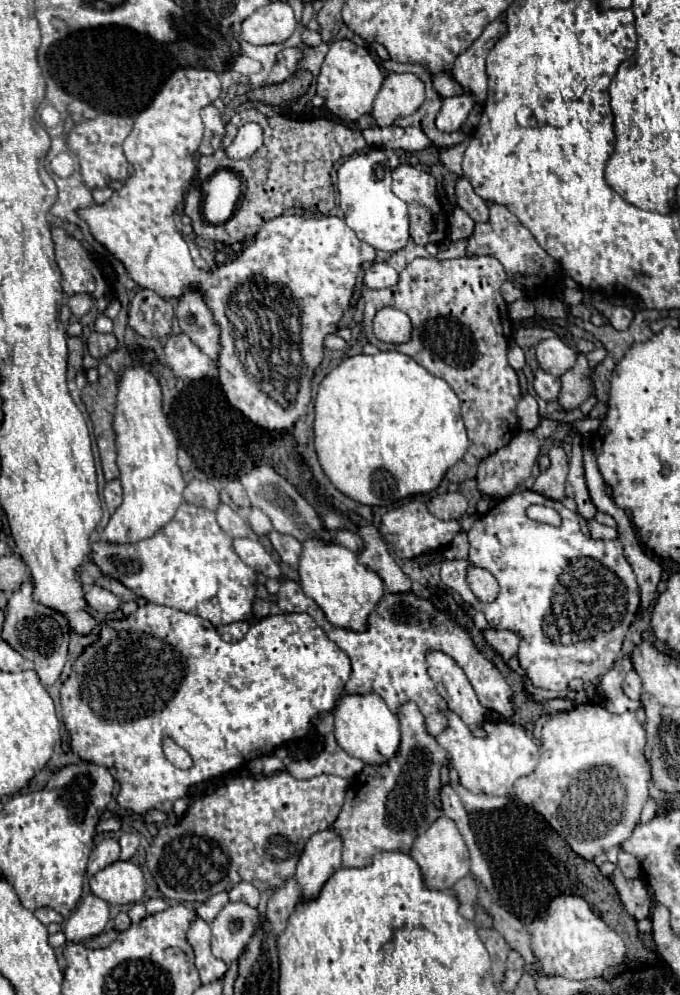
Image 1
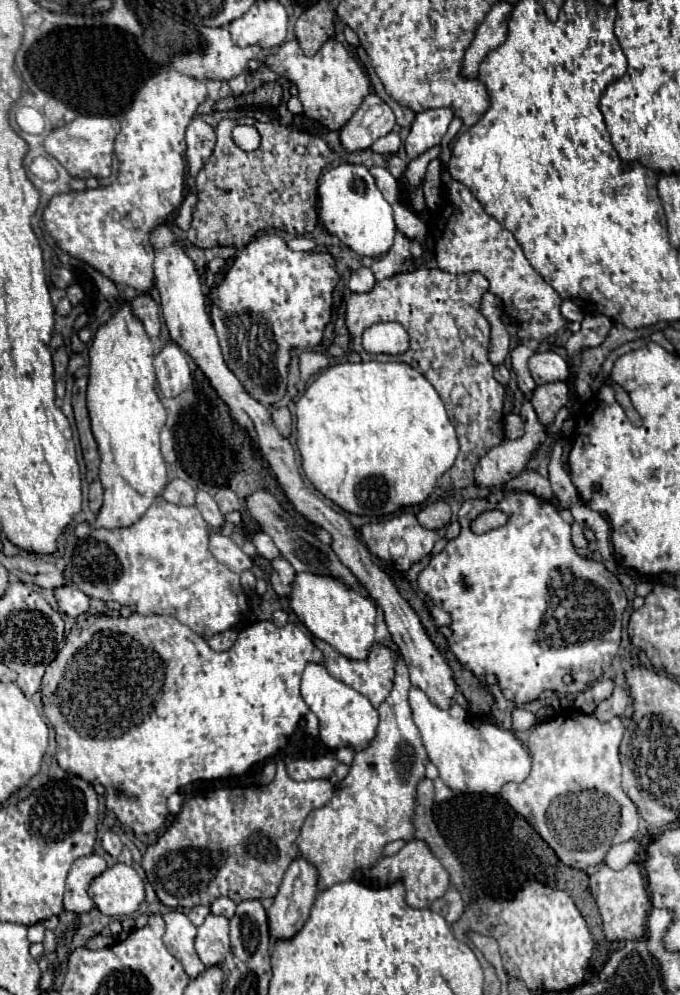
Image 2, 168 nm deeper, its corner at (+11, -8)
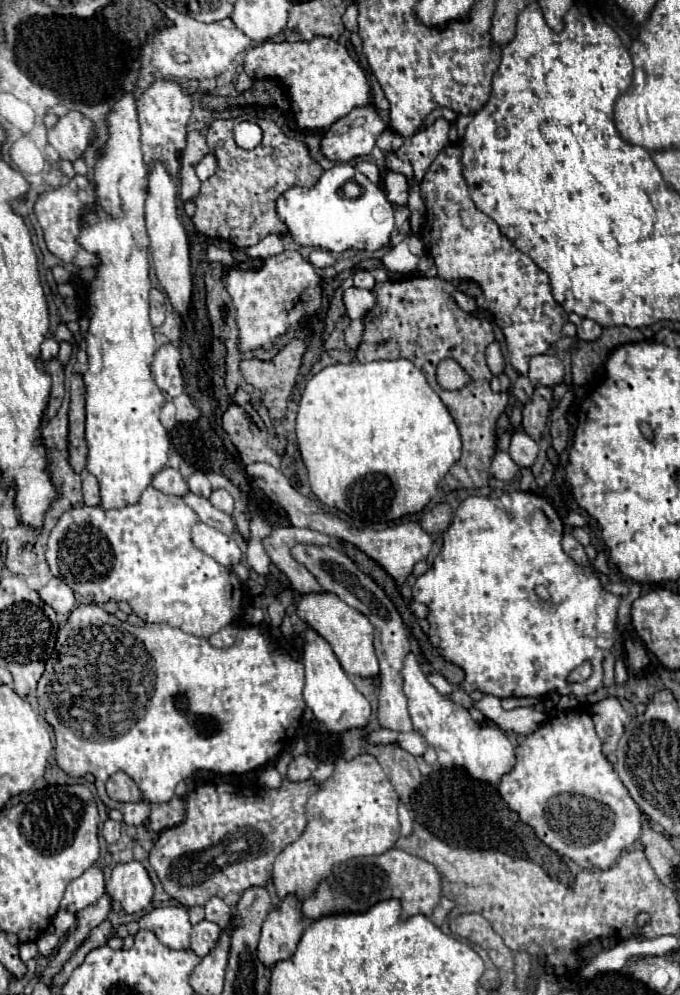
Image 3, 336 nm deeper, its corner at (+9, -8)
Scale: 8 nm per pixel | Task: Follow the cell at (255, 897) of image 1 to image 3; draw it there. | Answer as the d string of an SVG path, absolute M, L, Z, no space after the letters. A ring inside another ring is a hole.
M211 897L209 903L205 905L205 919L217 923L221 929L225 929L229 925L231 913L233 913L233 909L229 905L225 905L225 901L219 897Z

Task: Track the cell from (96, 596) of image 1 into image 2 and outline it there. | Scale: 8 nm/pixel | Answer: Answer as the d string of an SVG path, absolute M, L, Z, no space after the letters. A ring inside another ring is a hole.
M63 585L53 589L53 595L57 599L59 611L71 617L79 617L89 609L89 597L85 597L85 593L81 593L77 587L73 585Z

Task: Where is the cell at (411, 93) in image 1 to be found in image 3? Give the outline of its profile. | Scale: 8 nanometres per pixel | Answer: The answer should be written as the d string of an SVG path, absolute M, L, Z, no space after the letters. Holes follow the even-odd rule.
M373 105L355 107L349 115L341 117L321 141L321 153L331 161L347 163L355 157L369 155L377 137L387 129Z

